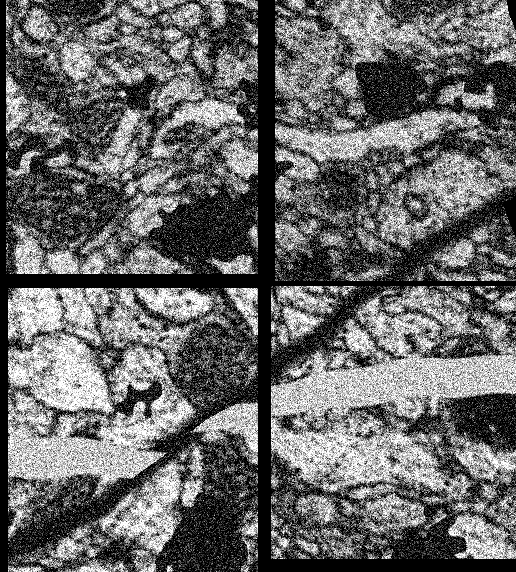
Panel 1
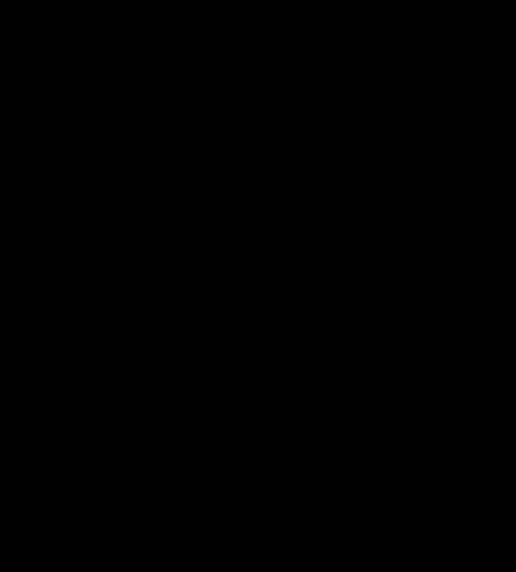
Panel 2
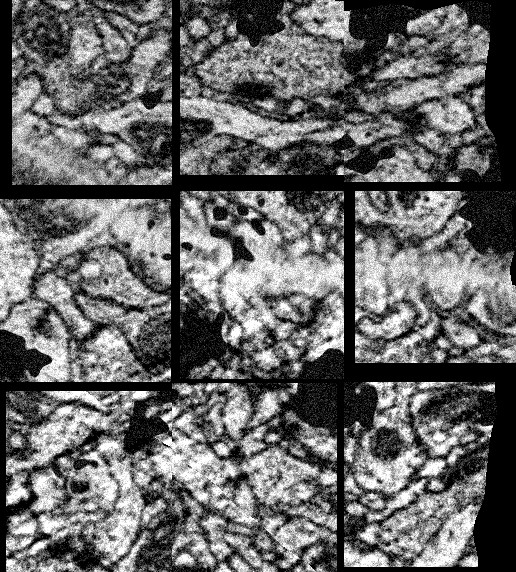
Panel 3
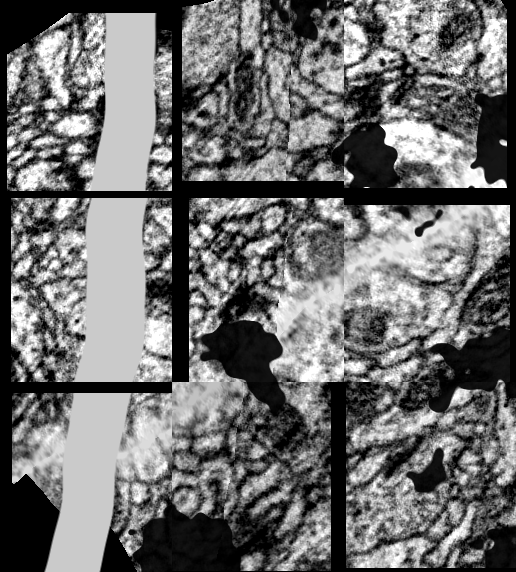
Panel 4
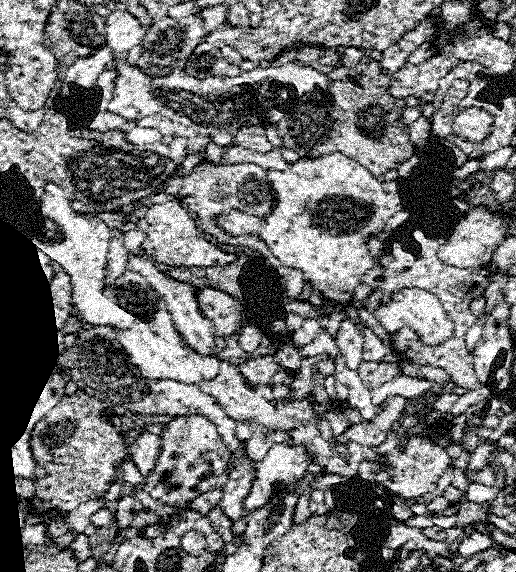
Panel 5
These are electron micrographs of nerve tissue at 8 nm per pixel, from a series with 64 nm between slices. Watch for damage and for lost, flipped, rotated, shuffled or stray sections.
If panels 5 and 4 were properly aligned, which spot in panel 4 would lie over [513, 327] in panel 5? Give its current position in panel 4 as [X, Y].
[18, 352]

